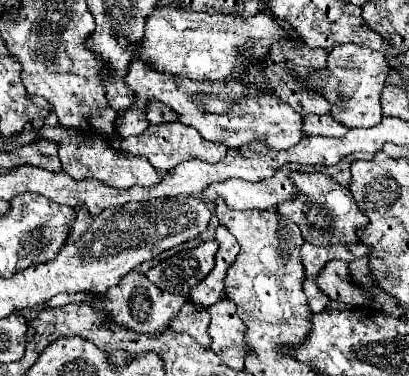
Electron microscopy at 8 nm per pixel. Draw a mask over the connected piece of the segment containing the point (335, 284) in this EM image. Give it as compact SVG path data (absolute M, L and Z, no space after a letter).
M330 261L328 265L324 265L324 269L318 273L316 285L330 299L346 301L354 305L366 303L366 293L362 293L362 289L358 289L350 281L346 261Z

